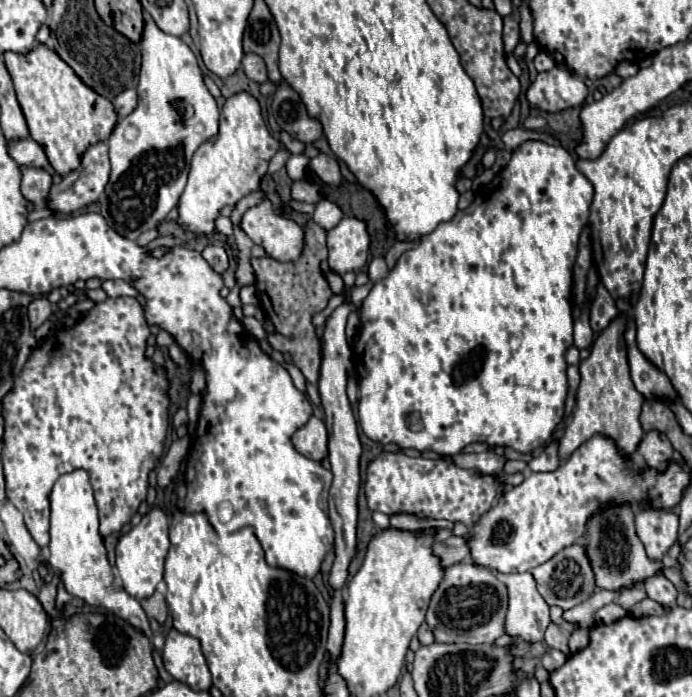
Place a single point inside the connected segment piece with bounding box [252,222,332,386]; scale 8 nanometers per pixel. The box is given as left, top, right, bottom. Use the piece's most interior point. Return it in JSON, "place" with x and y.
{"place":[291,292]}

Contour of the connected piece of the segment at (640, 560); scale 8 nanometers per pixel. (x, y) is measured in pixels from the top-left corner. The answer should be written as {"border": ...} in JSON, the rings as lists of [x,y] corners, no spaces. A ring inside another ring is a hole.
{"border":[[[612,506],[594,514],[586,530],[586,548],[596,574],[596,584],[604,590],[628,588],[630,584],[646,580],[662,570],[662,562],[652,562],[646,556],[640,538],[636,536],[632,506]]]}

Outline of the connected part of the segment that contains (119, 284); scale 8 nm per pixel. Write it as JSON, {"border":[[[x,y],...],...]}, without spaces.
{"border":[[[106,280],[101,287],[111,298],[118,296],[136,297],[139,295],[139,292],[134,287],[123,280]]]}

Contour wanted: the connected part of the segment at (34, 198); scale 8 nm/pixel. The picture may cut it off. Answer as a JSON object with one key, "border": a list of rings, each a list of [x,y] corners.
{"border":[[[22,168],[22,194],[36,208],[46,206],[46,194],[50,192],[52,176],[42,168]]]}

